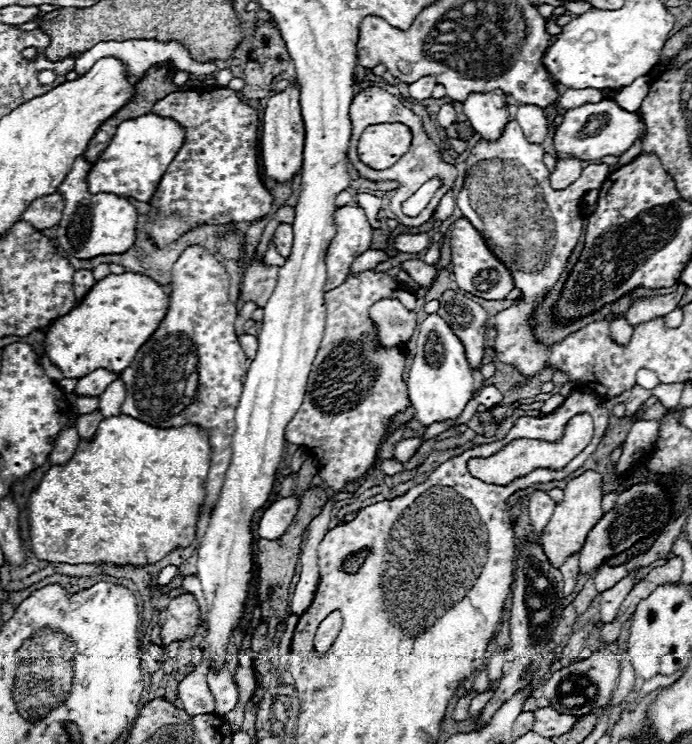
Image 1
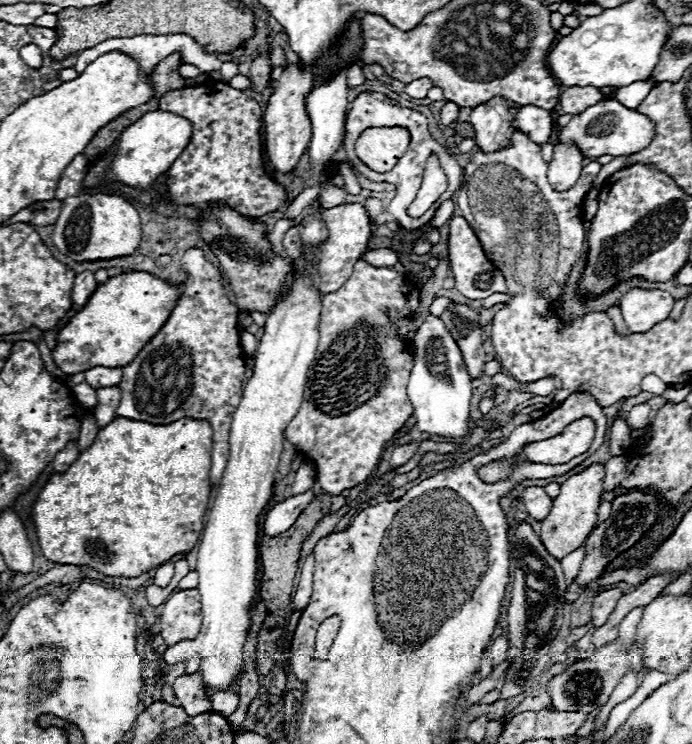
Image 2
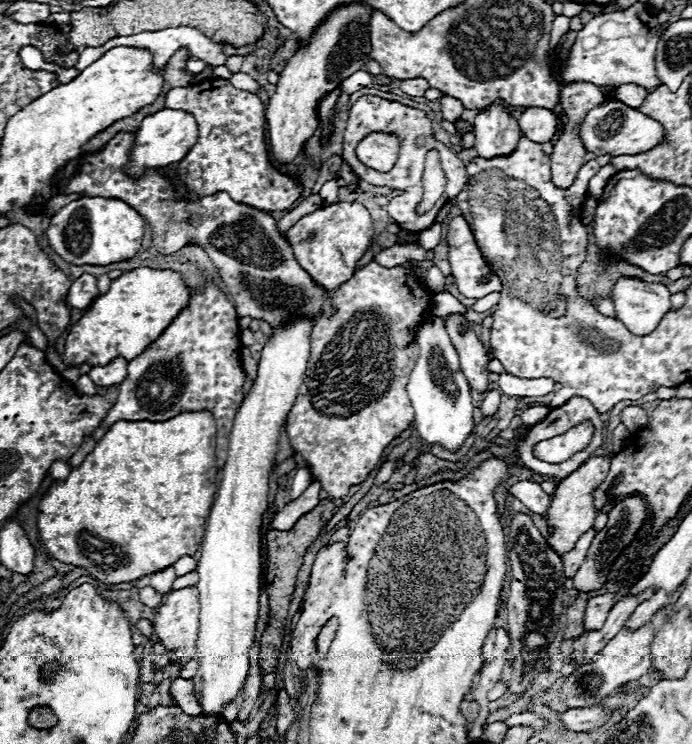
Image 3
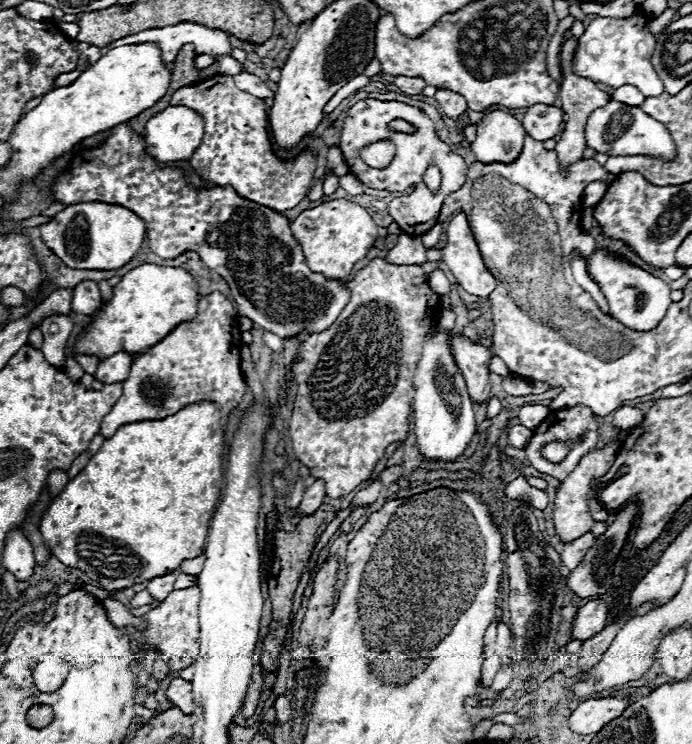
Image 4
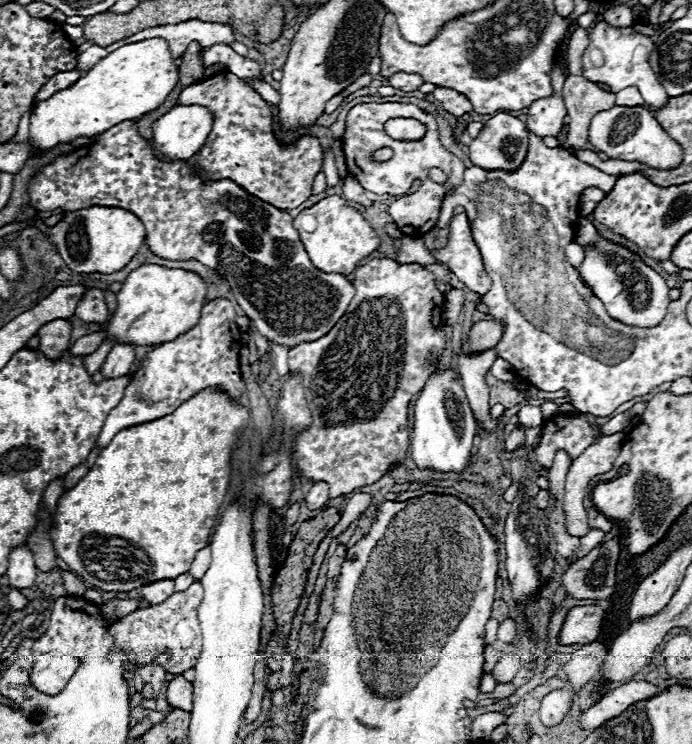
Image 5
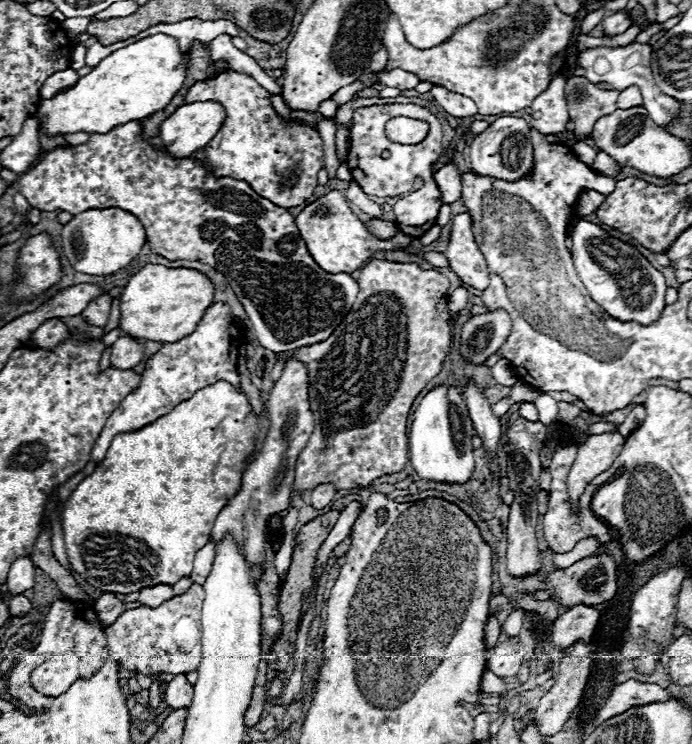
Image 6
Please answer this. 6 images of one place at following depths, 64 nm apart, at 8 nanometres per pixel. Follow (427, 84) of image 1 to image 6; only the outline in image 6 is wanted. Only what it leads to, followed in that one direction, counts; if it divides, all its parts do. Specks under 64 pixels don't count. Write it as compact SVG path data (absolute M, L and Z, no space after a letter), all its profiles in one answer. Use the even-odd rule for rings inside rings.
M394 68L394 70L380 70L374 72L374 82L372 84L382 84L382 86L390 86L390 88L400 88L400 90L410 90L420 82L420 78L416 74L410 74L402 68Z

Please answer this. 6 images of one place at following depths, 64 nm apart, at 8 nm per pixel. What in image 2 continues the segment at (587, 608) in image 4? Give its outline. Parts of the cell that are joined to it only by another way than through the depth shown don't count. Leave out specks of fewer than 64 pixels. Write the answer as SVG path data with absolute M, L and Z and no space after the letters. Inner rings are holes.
M614 588L614 590L606 590L594 598L592 610L590 610L590 618L592 618L594 628L600 628L606 624L608 616L612 614L612 608L616 608L620 596L622 596L622 592L618 588Z

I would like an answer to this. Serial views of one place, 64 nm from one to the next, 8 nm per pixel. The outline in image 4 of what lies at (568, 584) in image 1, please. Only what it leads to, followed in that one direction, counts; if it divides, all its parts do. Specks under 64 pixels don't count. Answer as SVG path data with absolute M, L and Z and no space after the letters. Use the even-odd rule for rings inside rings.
M586 536L560 546L560 558L568 566L568 570L576 568L576 564L580 564L580 560L584 558L584 554L586 554Z

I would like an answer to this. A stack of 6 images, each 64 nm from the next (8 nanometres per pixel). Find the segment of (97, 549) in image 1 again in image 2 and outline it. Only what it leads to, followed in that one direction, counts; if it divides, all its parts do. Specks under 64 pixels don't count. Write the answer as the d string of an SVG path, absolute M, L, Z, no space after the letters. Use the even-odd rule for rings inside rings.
M128 418L112 420L98 432L96 442L64 474L54 474L40 492L32 520L44 556L58 564L88 566L110 578L134 578L166 564L176 554L190 552L198 544L204 528L204 514L212 490L208 480L210 466L212 426L208 420L180 418L172 424L150 424Z

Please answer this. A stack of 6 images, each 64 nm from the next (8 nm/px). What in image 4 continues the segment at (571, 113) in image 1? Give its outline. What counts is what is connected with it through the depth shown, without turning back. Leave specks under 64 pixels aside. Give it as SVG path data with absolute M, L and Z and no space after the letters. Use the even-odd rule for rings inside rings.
M612 100L604 108L592 112L584 134L588 148L608 156L654 156L662 160L676 158L676 144L668 130L658 120L648 116L640 106L626 106Z

